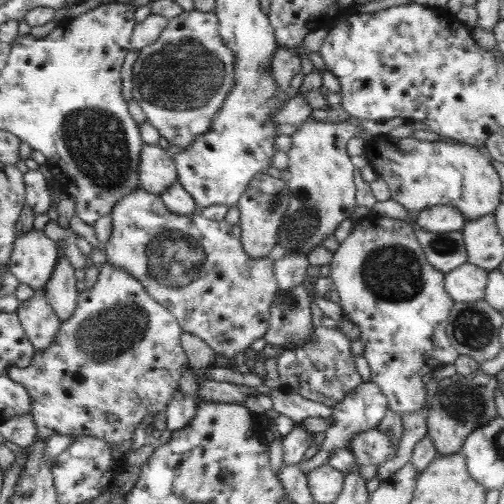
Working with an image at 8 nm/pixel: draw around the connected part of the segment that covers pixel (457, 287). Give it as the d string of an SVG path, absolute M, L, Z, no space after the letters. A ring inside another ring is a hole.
M468 262L444 274L446 292L455 302L476 302L484 299L488 271Z

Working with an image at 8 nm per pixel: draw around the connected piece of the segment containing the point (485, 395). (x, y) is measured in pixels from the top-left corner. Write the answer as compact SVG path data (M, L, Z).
M483 372L467 376L456 374L439 382L431 402L427 431L441 456L460 453L466 437L471 432L499 417L495 406L495 391L496 383L493 377Z

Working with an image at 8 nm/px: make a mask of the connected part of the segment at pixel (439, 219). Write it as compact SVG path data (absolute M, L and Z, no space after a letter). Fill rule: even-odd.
M440 204L422 209L418 216L414 216L416 224L426 232L461 231L466 220L454 206Z

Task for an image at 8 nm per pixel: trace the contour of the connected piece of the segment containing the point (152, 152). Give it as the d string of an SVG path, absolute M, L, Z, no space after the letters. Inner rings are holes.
M146 144L140 164L141 187L162 196L179 182L179 168L175 156L160 145Z

